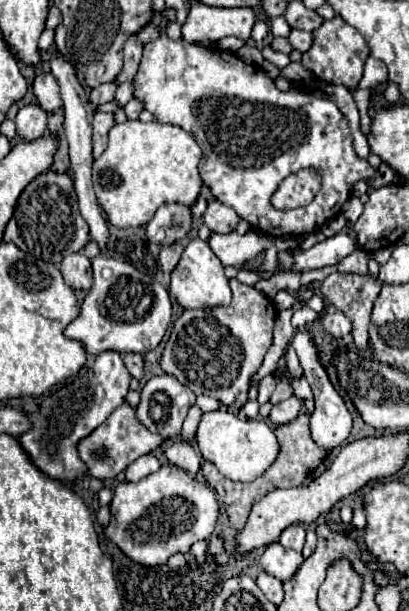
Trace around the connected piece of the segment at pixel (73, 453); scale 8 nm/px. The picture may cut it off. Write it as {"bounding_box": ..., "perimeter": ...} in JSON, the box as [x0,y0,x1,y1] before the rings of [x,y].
{"bounding_box":[18,351,132,481],"perimeter":[[[104,351],[102,355],[96,355],[92,367],[86,371],[86,375],[80,375],[78,381],[66,383],[44,395],[40,409],[36,413],[28,413],[34,427],[18,437],[32,463],[52,479],[74,481],[82,477],[86,467],[78,457],[76,443],[94,431],[116,407],[124,403],[130,379],[132,375],[126,371],[122,355],[116,351]]]}

